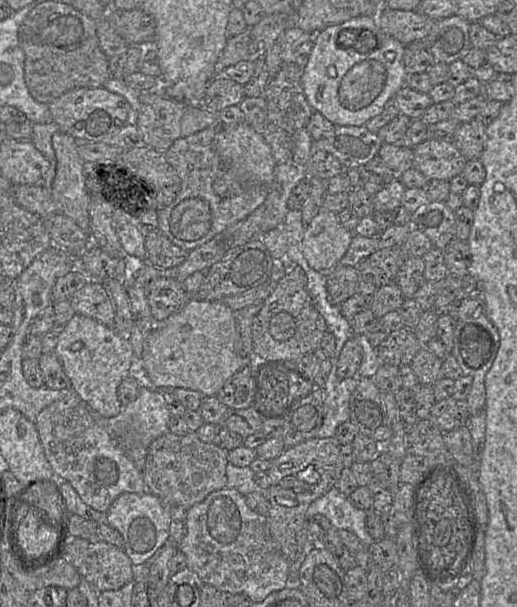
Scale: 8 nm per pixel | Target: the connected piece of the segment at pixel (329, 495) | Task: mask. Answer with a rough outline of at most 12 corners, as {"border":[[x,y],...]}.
{"border":[[333,487],[310,504],[308,521],[323,515],[368,547],[366,512]]}

